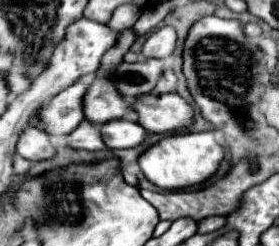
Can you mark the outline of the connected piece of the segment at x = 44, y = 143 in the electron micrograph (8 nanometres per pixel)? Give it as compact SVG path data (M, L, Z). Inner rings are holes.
M30 127L20 135L16 151L28 161L46 161L56 155L56 145L46 131Z

